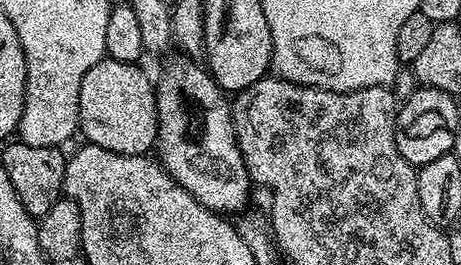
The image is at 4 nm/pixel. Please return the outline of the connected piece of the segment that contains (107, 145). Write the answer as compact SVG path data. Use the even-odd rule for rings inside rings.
M104 57L103 61L93 64L81 80L81 100L79 101L79 130L92 146L100 146L109 152L125 156L147 154L156 145L159 137L157 104L155 103L155 82L142 70L142 65L133 62L122 62Z

